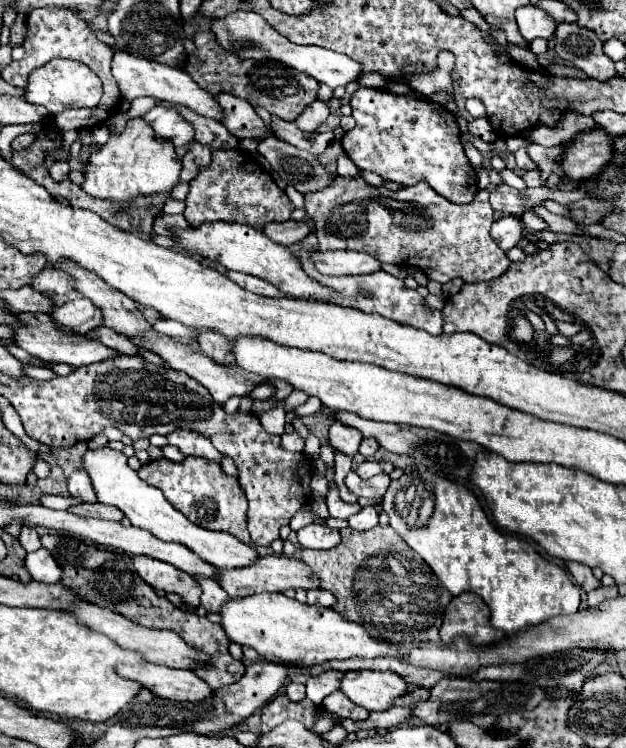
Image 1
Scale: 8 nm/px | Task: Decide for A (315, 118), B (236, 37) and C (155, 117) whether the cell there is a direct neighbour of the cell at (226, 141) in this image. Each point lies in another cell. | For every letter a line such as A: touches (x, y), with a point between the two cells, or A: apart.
A: apart
B: apart
C: touches (181, 115)

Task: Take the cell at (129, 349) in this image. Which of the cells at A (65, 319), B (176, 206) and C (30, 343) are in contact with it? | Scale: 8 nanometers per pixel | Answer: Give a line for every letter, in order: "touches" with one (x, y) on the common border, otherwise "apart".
A: touches (93, 329)
B: apart
C: touches (101, 342)

